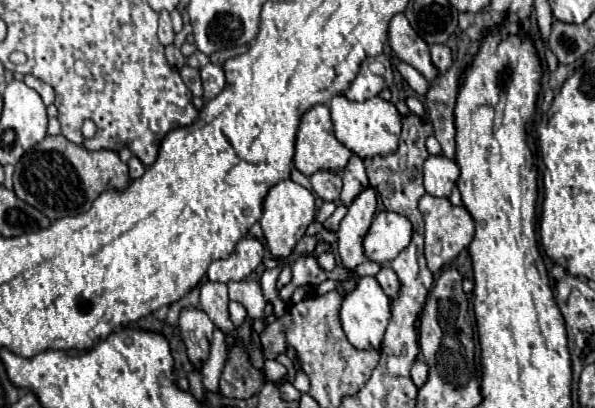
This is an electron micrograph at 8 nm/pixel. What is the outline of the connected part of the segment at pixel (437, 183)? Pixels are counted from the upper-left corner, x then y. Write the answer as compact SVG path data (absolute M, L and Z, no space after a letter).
M429 155L423 165L425 189L435 197L449 197L451 189L459 177L459 167L445 155Z

